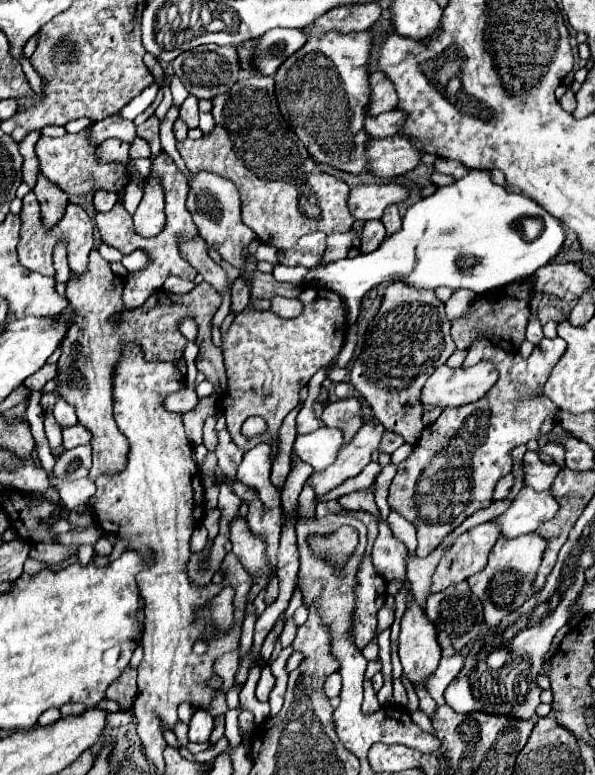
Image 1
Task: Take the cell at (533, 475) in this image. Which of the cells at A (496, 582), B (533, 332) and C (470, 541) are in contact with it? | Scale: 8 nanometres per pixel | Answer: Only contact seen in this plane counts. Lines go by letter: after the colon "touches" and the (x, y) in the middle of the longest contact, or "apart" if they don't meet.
A: apart
B: apart
C: apart

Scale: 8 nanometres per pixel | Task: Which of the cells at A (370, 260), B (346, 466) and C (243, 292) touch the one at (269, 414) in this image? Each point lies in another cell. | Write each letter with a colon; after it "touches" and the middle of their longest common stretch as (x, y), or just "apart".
A: touches (336, 293)
B: apart
C: touches (243, 309)

